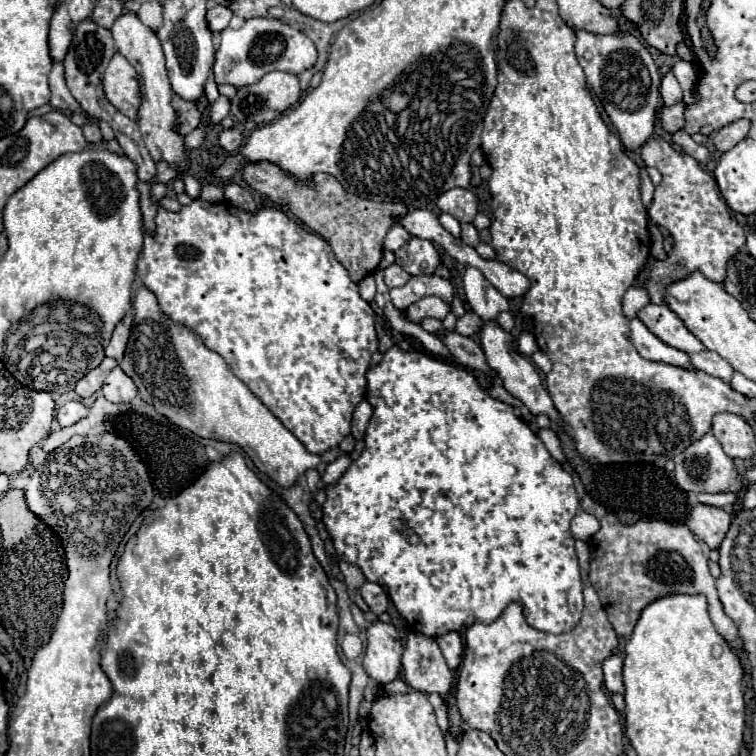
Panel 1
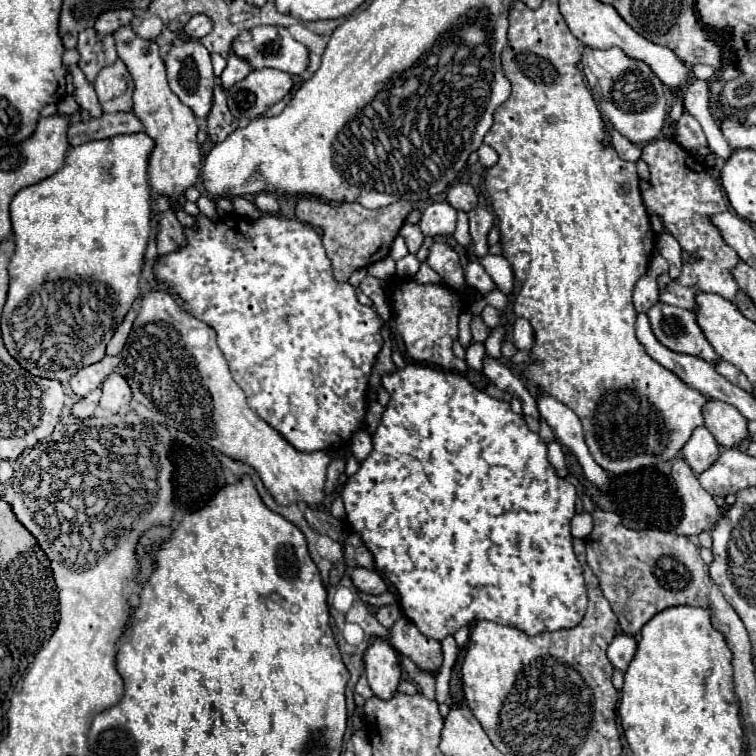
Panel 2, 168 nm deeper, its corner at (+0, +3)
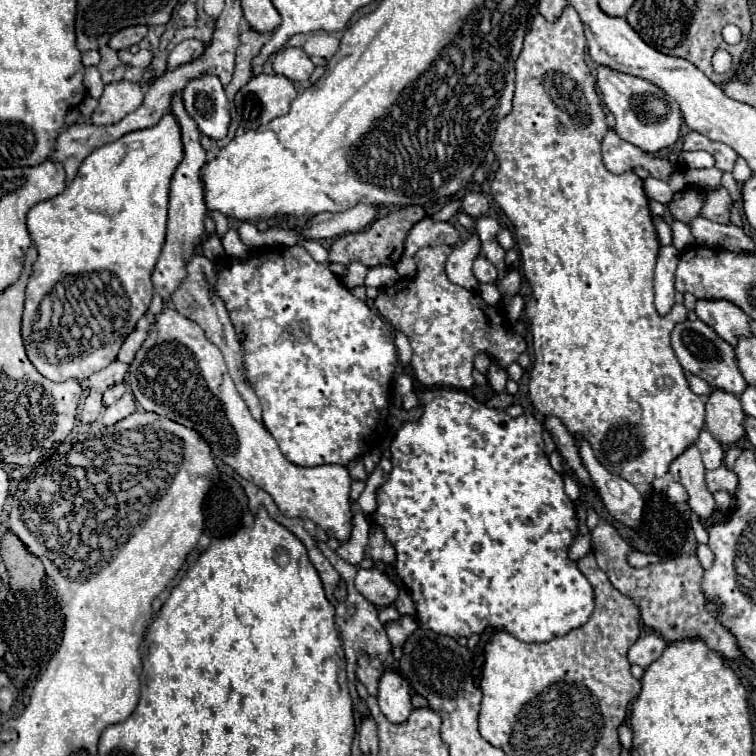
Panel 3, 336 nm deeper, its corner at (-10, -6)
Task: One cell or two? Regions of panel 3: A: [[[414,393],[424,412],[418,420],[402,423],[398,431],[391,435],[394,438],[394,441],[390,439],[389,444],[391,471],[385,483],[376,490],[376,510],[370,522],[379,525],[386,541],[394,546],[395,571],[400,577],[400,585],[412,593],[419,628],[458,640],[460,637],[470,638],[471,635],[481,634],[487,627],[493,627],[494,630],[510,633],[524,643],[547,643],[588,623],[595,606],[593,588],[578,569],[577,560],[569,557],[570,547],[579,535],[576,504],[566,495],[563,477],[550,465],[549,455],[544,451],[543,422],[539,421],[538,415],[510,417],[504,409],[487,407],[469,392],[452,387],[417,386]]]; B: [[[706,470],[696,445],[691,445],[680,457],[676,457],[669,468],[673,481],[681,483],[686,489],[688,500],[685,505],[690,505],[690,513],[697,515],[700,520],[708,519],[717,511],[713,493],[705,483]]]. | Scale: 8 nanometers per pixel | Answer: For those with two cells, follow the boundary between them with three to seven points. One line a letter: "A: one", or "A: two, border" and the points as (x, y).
A: one
B: one

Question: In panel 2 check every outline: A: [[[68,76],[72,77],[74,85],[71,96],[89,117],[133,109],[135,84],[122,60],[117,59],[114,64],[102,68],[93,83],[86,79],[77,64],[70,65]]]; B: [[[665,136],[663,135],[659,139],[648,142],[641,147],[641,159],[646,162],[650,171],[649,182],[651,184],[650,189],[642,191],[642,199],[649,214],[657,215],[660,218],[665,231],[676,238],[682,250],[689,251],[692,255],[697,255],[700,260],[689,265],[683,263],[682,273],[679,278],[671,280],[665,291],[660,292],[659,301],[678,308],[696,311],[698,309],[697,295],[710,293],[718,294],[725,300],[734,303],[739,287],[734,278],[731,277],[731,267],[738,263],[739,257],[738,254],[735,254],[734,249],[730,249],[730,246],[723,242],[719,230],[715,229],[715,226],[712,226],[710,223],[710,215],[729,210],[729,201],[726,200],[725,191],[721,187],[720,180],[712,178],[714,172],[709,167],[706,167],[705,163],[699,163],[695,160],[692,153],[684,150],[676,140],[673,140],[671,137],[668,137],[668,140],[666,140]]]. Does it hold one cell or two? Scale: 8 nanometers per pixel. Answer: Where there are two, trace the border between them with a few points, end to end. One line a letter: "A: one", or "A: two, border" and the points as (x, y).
A: two, border (93, 83), (97, 100), (103, 112)
B: one

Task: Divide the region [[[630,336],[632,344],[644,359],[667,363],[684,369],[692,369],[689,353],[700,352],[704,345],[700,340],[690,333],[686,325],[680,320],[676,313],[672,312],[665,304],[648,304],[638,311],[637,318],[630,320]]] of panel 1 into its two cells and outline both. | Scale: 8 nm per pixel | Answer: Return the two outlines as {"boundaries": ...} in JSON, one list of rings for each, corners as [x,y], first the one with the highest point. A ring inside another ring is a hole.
{"boundaries":[[[[650,303],[638,311],[637,318],[646,325],[652,334],[670,347],[681,349],[687,354],[704,349],[700,340],[690,333],[678,315],[668,309],[665,304]]],[[[638,318],[630,320],[630,336],[632,344],[644,359],[667,363],[684,369],[692,369],[688,354],[681,349],[675,349],[660,341],[656,335],[652,334],[646,325]]]]}

